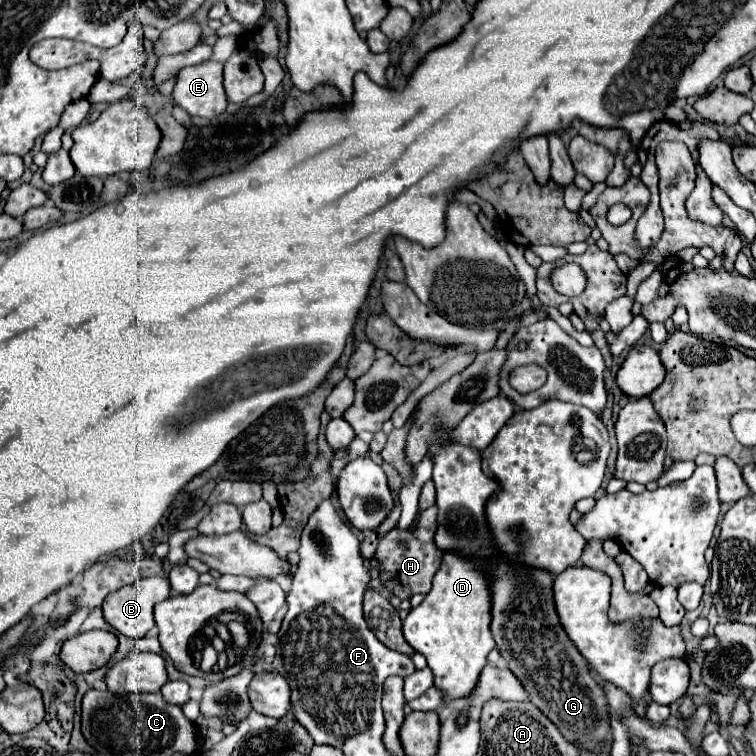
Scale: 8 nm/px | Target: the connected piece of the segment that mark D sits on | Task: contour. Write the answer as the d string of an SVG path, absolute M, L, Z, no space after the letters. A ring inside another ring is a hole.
M444 551L442 565L434 575L434 587L424 601L414 607L404 619L404 637L422 653L428 667L434 671L434 685L442 687L446 699L470 695L480 671L486 665L486 655L494 649L490 633L492 623L492 591L490 573L476 559Z

